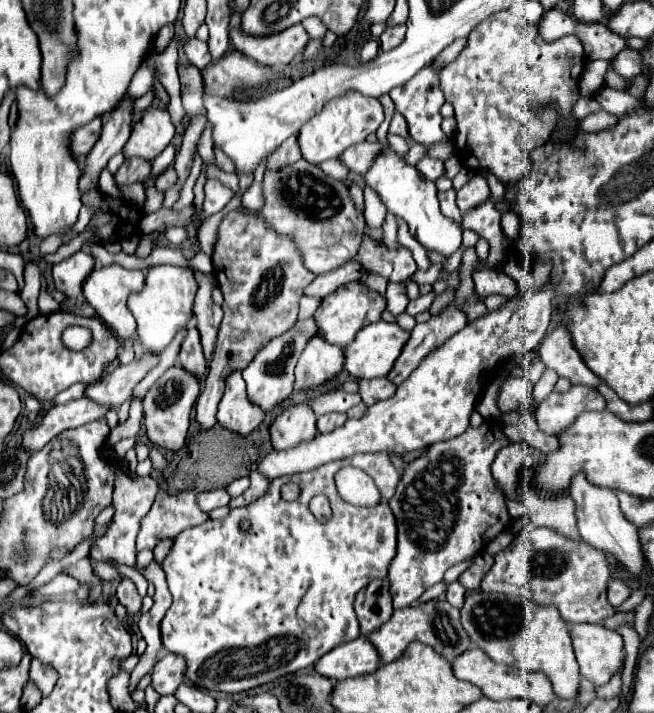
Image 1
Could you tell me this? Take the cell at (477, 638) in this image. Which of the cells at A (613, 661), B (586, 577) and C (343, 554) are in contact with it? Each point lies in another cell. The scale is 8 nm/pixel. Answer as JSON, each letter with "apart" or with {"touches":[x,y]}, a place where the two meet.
{"A":{"touches":[574,654]},"B":{"touches":[532,601]},"C":"apart"}

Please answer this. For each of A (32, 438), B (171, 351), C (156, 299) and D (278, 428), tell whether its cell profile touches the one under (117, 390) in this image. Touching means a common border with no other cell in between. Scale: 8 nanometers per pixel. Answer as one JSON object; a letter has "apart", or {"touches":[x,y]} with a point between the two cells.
{"A":{"touches":[98,402]},"B":{"touches":[146,374]},"C":{"touches":[152,351]},"D":"apart"}

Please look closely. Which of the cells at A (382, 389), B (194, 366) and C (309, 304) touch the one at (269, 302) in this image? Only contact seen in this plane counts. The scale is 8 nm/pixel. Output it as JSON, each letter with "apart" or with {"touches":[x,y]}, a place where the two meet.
{"A":"apart","B":{"touches":[206,371]},"C":{"touches":[299,307]}}

